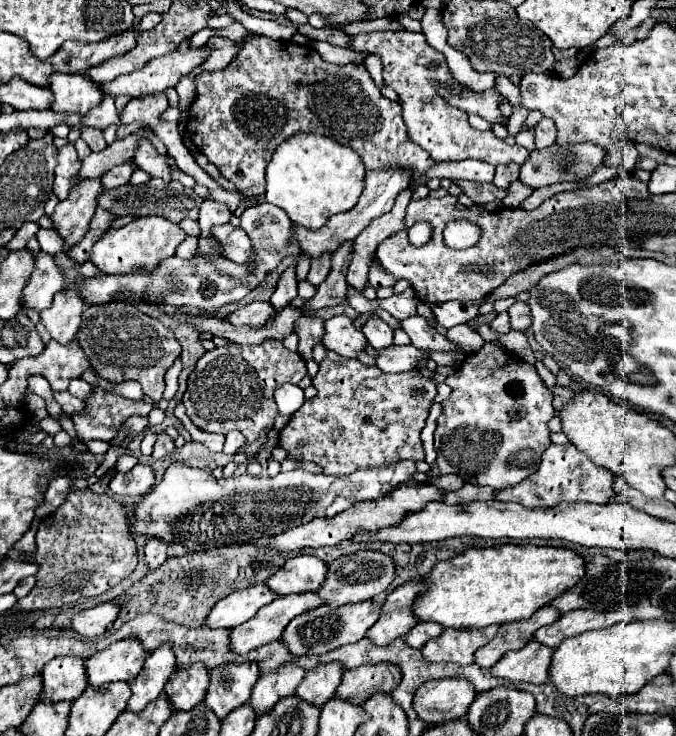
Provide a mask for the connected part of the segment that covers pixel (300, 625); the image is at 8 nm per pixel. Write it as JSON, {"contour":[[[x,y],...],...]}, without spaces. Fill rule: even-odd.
{"contour":[[[364,600],[364,602],[356,602],[356,604],[344,604],[340,608],[332,608],[326,604],[322,608],[316,608],[316,610],[310,610],[310,612],[296,616],[286,626],[286,630],[282,634],[282,642],[296,656],[324,654],[324,652],[330,652],[330,650],[340,648],[344,644],[360,642],[366,636],[366,632],[376,624],[380,610],[382,610],[382,606],[372,602],[372,600]]]}

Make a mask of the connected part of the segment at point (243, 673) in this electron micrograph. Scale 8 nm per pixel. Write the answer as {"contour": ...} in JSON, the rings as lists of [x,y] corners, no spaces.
{"contour":[[[228,662],[220,668],[210,670],[210,686],[204,698],[206,706],[210,706],[220,720],[224,720],[228,712],[248,702],[250,690],[256,684],[258,676],[260,672],[256,662]]]}

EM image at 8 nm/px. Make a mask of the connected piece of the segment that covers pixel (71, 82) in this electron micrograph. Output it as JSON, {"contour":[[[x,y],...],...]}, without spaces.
{"contour":[[[54,72],[48,82],[48,90],[52,92],[52,112],[86,114],[88,110],[98,106],[104,96],[98,84],[94,84],[84,74],[64,76],[60,72]]]}

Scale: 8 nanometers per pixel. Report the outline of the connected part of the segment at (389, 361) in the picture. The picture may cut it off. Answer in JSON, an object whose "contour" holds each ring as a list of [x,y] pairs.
{"contour":[[[388,346],[380,350],[376,366],[382,372],[408,372],[414,370],[418,360],[424,356],[428,356],[428,352],[418,350],[416,346]]]}

